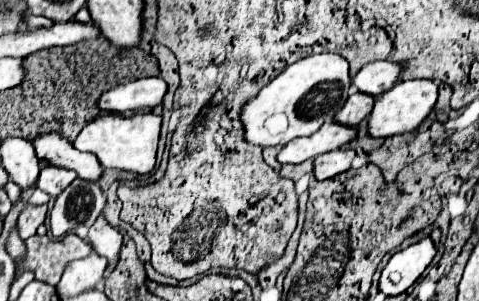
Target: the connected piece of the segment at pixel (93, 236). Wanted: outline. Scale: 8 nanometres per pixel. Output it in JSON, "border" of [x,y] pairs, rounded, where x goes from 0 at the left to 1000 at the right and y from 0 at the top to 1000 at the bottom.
{"border":[[[207,718],[207,731],[186,757],[186,811],[190,811],[194,837],[207,850],[219,850],[228,864],[219,917],[228,917],[228,904],[236,904],[236,890],[244,884],[253,791],[257,791],[253,771],[240,764],[236,751],[228,751],[215,718]]]}

